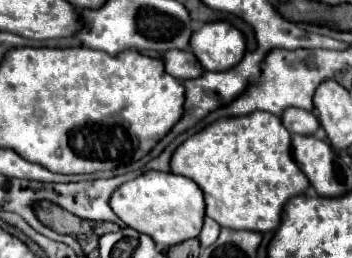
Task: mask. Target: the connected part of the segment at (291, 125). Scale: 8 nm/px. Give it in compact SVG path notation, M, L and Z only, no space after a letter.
M285 108L281 122L291 134L315 134L319 128L317 116L303 108Z

